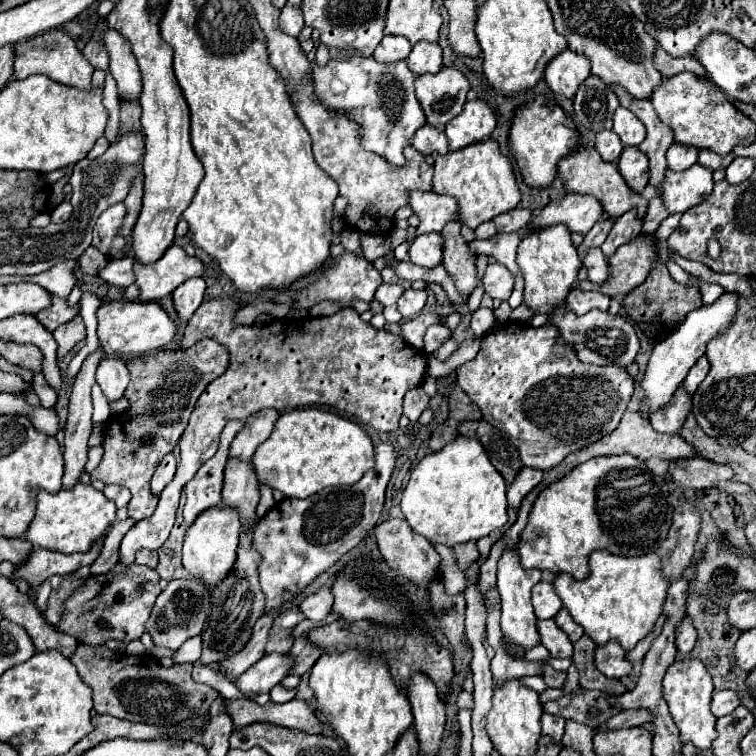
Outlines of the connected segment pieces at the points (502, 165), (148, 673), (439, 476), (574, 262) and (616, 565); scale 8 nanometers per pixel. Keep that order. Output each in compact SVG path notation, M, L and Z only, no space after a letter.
M495 140L475 142L467 148L447 152L443 156L435 156L435 176L433 190L437 194L449 194L459 202L459 216L463 224L469 228L477 228L483 222L493 220L495 216L517 208L521 200L521 192L515 182L515 174L511 162L499 152L499 144Z
M79 644L77 652L71 656L77 666L81 680L93 690L93 704L97 714L111 714L121 720L143 722L151 726L175 726L195 710L195 716L207 714L211 702L219 696L207 684L197 684L191 678L193 664L175 664L173 668L163 668L155 656L127 656L115 654L105 646Z
M459 436L457 440L449 442L443 450L425 456L413 468L407 488L403 492L401 512L405 514L405 520L409 522L409 526L417 534L423 534L429 542L455 546L459 542L479 540L479 538L487 536L491 530L501 528L507 522L507 496L505 496L505 492L507 492L505 480L491 464L481 442L467 438L467 436Z
M555 224L539 230L531 230L517 248L517 266L525 280L525 304L535 314L551 314L557 306L565 304L565 298L577 282L577 270L581 258L571 242L571 232L565 224Z
M597 550L591 554L589 566L591 574L585 580L559 574L553 582L557 594L561 596L565 608L571 612L573 620L583 626L585 634L591 636L595 644L617 640L625 650L633 650L635 644L653 630L655 622L663 614L669 582L661 570L661 558L655 552L627 558Z

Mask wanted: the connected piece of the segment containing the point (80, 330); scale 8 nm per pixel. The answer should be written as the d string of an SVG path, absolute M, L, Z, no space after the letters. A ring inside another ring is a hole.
M81 316L73 318L71 322L59 326L59 330L53 332L59 348L57 348L57 356L65 356L77 342L81 342L85 338L85 324L81 320Z

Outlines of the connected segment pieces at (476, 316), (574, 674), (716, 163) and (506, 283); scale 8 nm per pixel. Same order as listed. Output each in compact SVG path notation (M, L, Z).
M479 308L471 316L470 326L477 338L484 337L496 323L494 311L488 308Z
M572 663L569 669L567 670L567 681L565 682L565 686L561 688L563 693L570 693L574 691L579 686L579 674Z
M699 150L699 164L709 168L709 170L719 170L719 168L727 168L731 164L735 156L729 154L729 156L719 156L719 154L713 154L711 150Z
M489 262L485 276L483 276L483 286L491 298L507 300L513 292L513 284L515 284L515 278L503 264Z

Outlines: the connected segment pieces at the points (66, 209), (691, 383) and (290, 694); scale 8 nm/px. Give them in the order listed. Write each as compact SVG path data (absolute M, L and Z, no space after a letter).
M63 200L57 208L53 208L51 210L51 222L65 222L69 216L71 216L71 210L73 210L73 206L69 204L69 200Z
M701 356L697 362L695 362L695 366L689 370L689 374L687 374L687 378L685 378L685 386L687 386L687 390L691 390L691 394L699 388L699 384L705 380L705 376L709 374L709 360L707 360L707 356Z
M277 684L269 694L271 694L271 700L273 700L273 702L283 704L283 702L295 698L295 688L293 688L293 690L287 690L287 688L283 688L281 684Z

